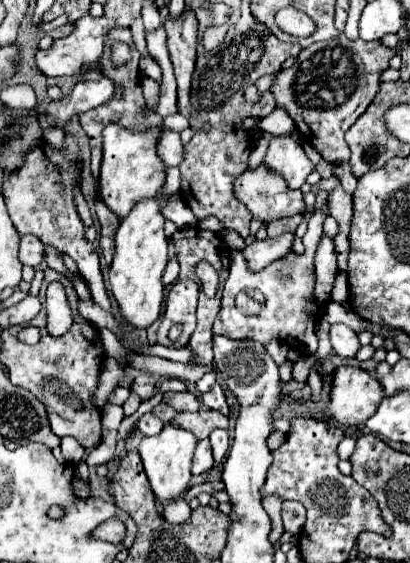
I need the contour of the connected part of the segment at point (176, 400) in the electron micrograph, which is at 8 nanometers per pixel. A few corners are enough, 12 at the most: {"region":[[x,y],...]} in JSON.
{"region":[[168,391],[162,403],[178,413],[198,411],[200,399],[192,391]]}

